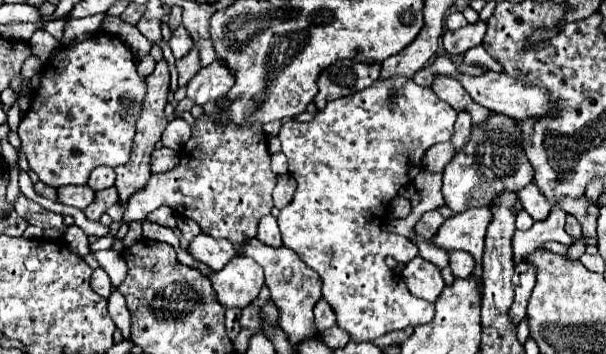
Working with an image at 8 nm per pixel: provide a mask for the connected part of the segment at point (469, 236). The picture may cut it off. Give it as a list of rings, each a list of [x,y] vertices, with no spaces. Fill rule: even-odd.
[[[491,206],[471,208],[467,212],[455,214],[443,222],[439,234],[431,238],[437,248],[443,250],[465,250],[475,258],[473,275],[477,284],[483,288],[482,281],[482,256],[483,240],[487,224],[491,222]]]

